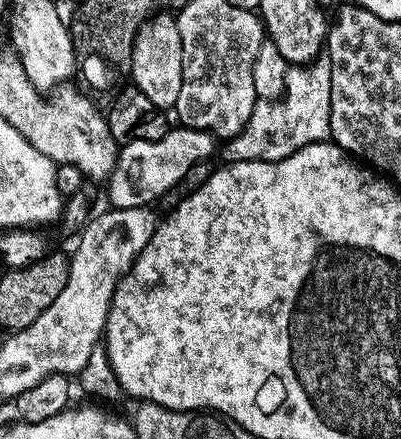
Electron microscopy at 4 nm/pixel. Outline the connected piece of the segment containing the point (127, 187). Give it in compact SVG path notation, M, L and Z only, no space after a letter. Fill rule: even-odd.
M183 125L168 130L158 141L138 141L119 148L116 168L108 179L108 199L113 208L147 207L155 204L195 163L205 162L210 136L207 131L196 131Z

